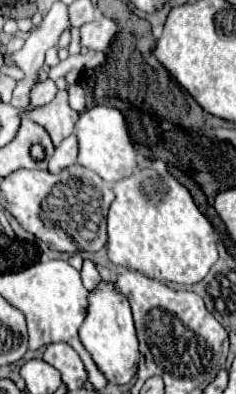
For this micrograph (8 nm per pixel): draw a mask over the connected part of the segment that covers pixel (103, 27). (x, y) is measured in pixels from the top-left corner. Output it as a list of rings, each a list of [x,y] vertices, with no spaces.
[[[103,16],[99,20],[93,20],[89,24],[83,24],[79,28],[81,46],[85,46],[89,50],[101,50],[101,52],[105,52],[110,47],[115,32],[117,32],[117,26],[107,16]]]

